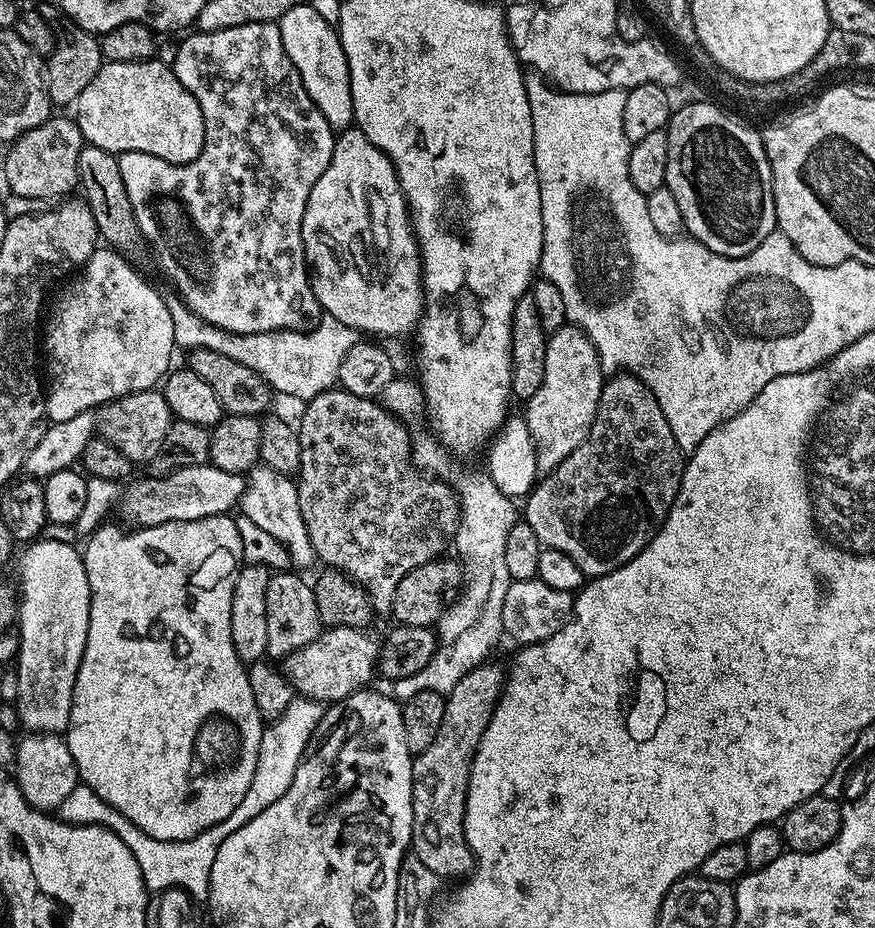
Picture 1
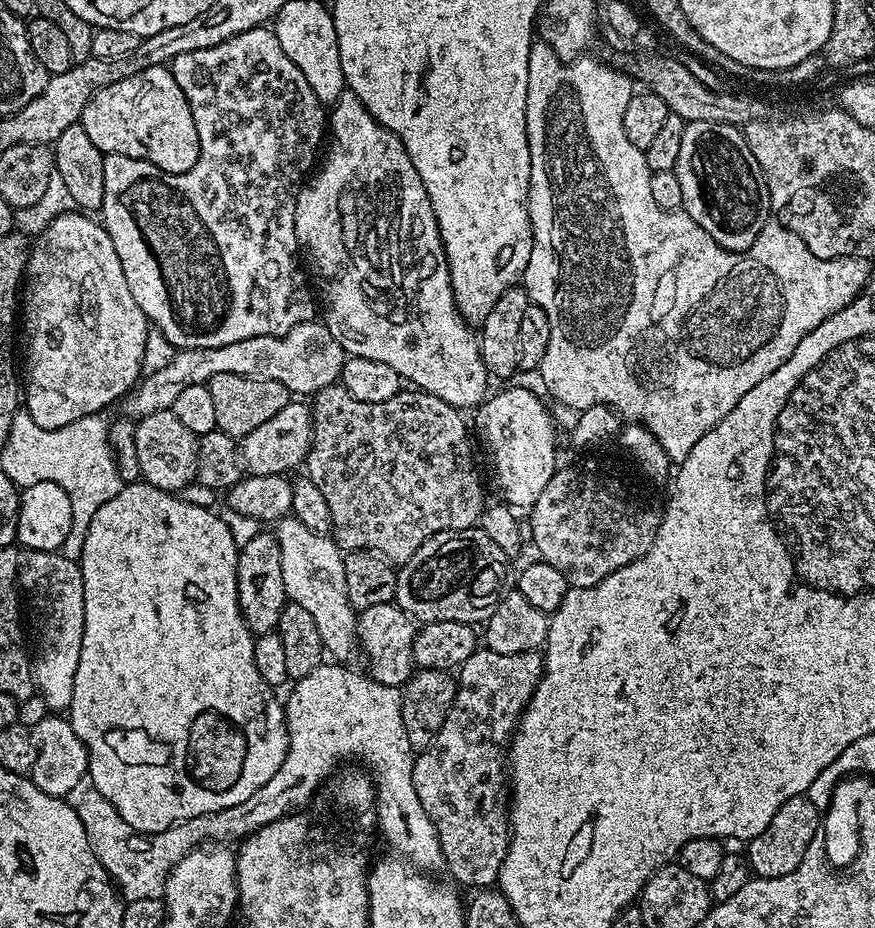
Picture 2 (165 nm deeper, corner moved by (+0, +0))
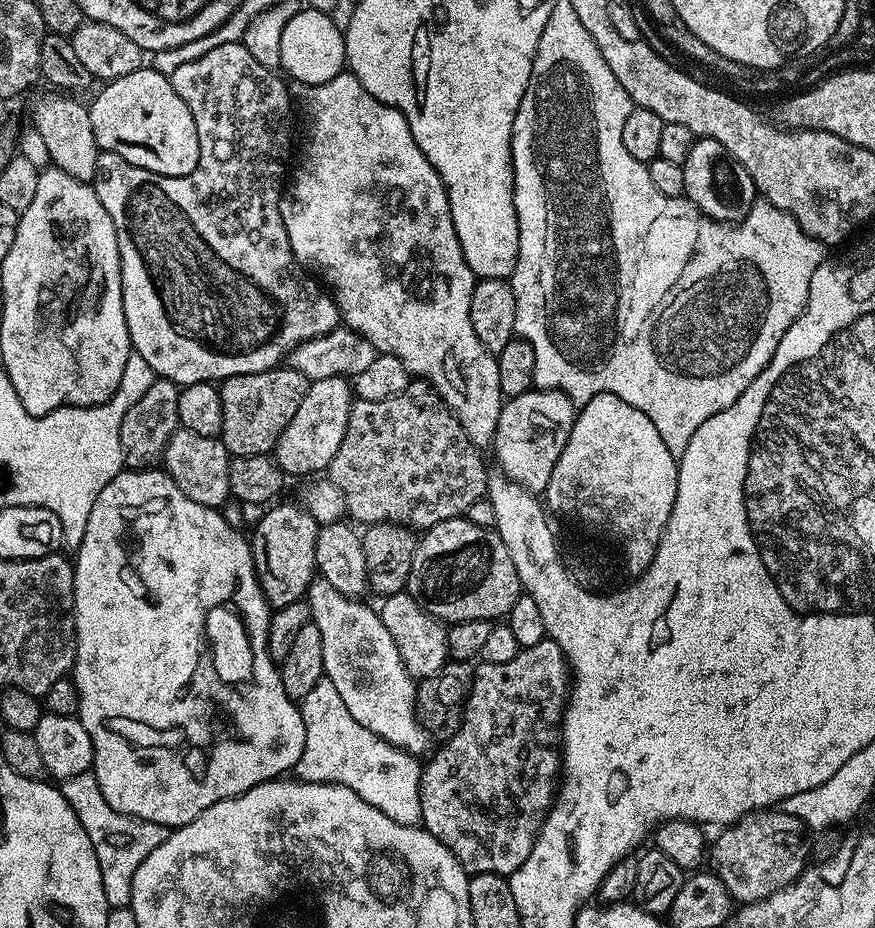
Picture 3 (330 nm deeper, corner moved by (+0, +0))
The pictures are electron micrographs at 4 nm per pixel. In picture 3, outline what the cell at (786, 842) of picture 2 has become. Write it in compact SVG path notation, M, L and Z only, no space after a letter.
M761 810L751 812L749 816L742 817L734 824L729 824L723 829L724 832L716 841L710 844L710 865L711 871L717 878L721 879L726 890L732 896L733 901L741 905L753 904L759 900L770 898L772 894L795 884L796 880L805 870L808 860L808 836L809 829L790 814L782 810Z

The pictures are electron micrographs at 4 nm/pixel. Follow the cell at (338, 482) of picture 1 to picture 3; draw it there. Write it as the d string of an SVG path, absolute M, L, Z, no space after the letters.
M416 378L402 394L394 394L394 398L382 398L382 402L353 399L346 438L342 438L342 446L338 446L338 454L334 454L326 472L334 486L342 490L345 513L353 516L351 519L357 525L395 522L407 524L413 530L427 530L443 520L463 517L474 502L485 499L490 472L484 469L480 456L483 456L481 449L466 438L446 402L425 380Z

